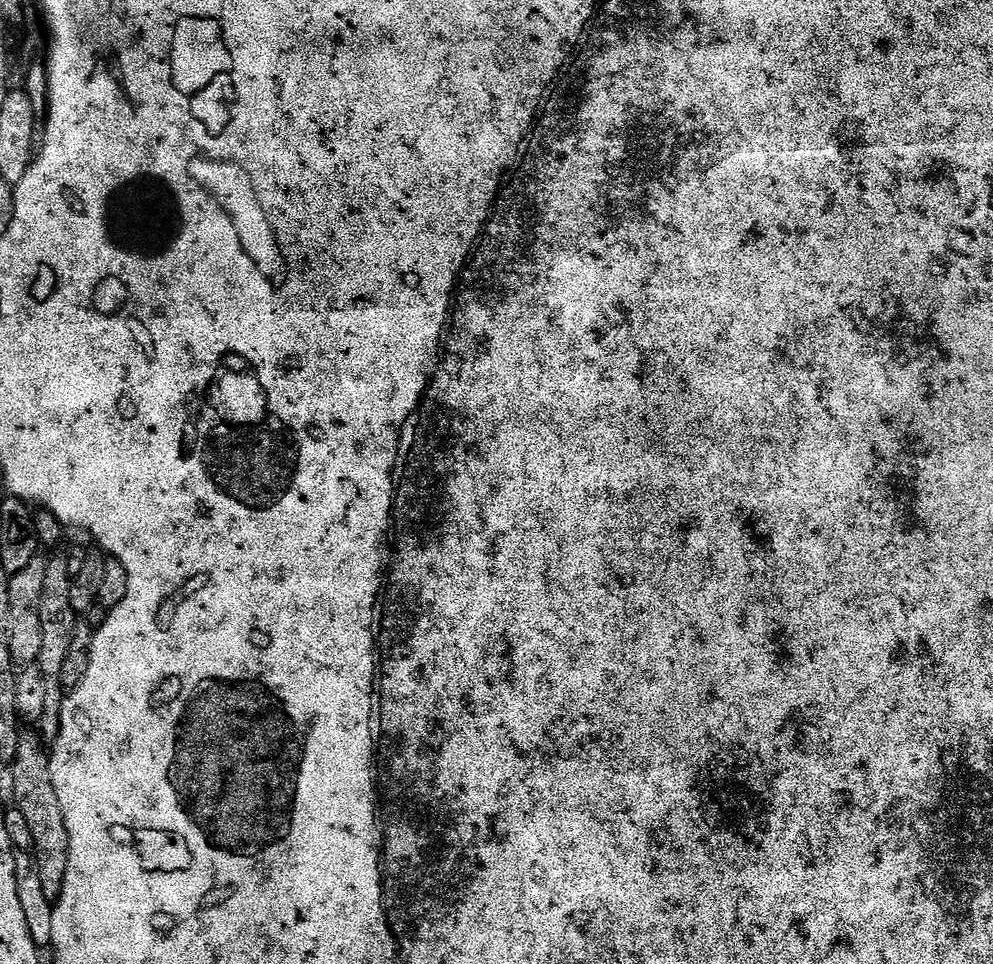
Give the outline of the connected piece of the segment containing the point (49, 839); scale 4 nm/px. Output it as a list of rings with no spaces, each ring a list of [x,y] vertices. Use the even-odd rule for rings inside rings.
[[[21,731],[20,741],[18,742],[18,754],[13,758],[10,771],[12,771],[12,796],[14,807],[22,810],[26,822],[30,825],[30,838],[32,839],[32,861],[36,864],[36,873],[38,882],[42,884],[42,891],[46,898],[55,902],[60,897],[60,891],[66,878],[68,869],[68,859],[70,858],[70,838],[66,834],[66,822],[62,818],[62,806],[58,802],[58,790],[54,790],[54,782],[50,778],[50,762],[48,761],[49,753],[40,749],[42,740],[35,731]]]

